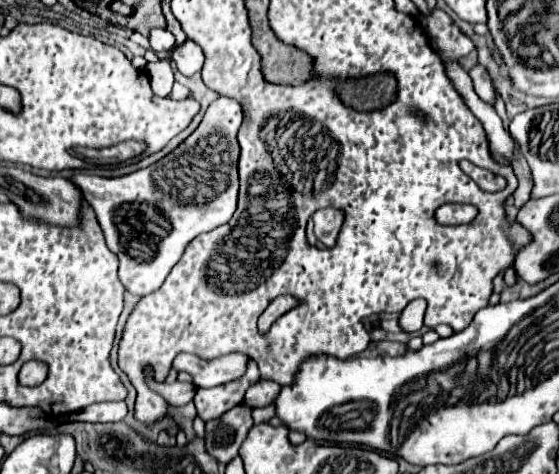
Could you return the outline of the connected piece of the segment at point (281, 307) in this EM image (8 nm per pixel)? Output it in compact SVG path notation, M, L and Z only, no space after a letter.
M278 296L278 298L262 312L262 316L260 316L260 320L258 320L258 330L260 330L260 334L266 334L278 316L286 314L288 310L296 308L298 304L300 304L300 300L298 300L296 296Z

